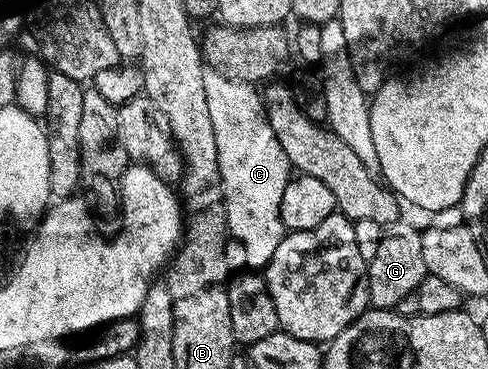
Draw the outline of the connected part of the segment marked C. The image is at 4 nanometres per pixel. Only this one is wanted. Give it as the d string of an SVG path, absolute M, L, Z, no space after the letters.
M207 72L203 75L203 87L209 120L213 123L214 140L217 141L218 174L221 176L228 233L245 249L246 267L259 272L266 269L287 230L280 218L280 206L285 188L293 176L291 162L273 136L272 126L266 120L262 95L254 85L225 80L220 74Z

